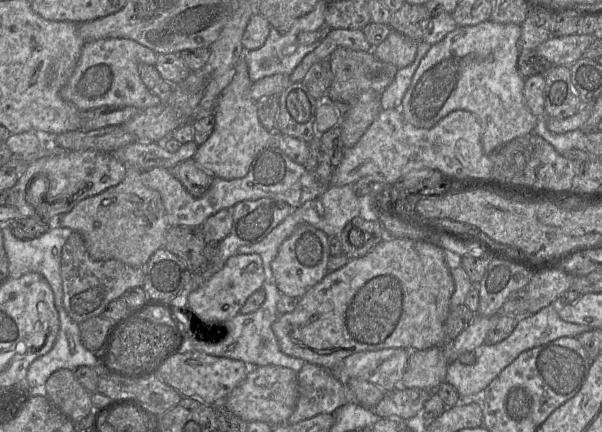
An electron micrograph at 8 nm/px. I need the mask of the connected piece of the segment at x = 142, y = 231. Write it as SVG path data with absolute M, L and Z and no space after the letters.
M131 165L125 166L126 174L121 183L80 201L54 223L81 234L94 260L118 260L133 267L144 267L158 249L165 247L166 232L170 227L160 194L143 183L141 170Z

